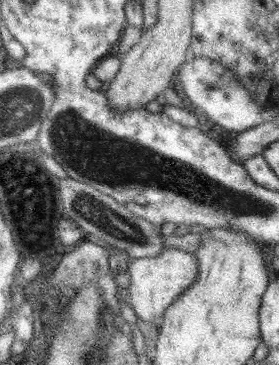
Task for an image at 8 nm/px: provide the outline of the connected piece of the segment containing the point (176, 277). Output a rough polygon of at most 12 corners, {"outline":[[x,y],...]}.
{"outline":[[169,246],[131,259],[128,304],[158,324],[197,278],[193,253]]}

